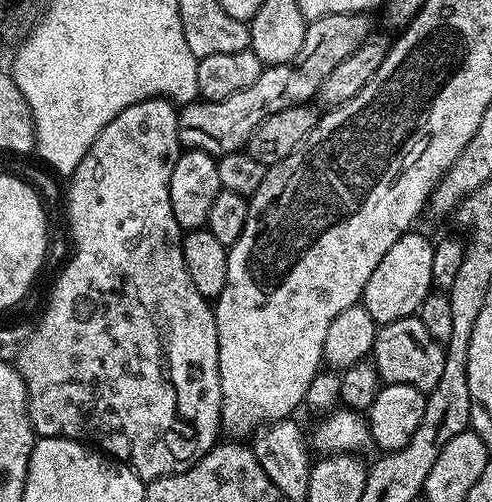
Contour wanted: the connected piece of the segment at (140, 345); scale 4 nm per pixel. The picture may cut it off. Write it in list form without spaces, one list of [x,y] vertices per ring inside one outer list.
[[[150,97],[146,101],[129,105],[124,111],[120,111],[120,115],[116,115],[116,119],[112,119],[112,123],[108,123],[104,127],[104,131],[100,131],[100,135],[96,135],[92,147],[80,159],[80,167],[76,167],[76,171],[70,174],[68,178],[70,186],[66,189],[66,217],[70,220],[70,241],[74,244],[74,254],[67,259],[66,266],[62,269],[62,274],[55,279],[54,286],[50,289],[50,298],[46,301],[46,310],[43,311],[42,318],[38,321],[38,326],[31,331],[30,338],[23,345],[21,342],[16,351],[16,358],[18,357],[16,368],[19,376],[22,377],[23,387],[26,389],[26,410],[30,413],[30,426],[34,429],[35,434],[38,437],[85,439],[91,446],[97,447],[101,452],[113,457],[115,461],[121,461],[129,465],[146,483],[155,481],[158,477],[167,477],[173,473],[183,473],[191,469],[200,458],[205,457],[214,448],[220,437],[220,422],[222,420],[222,392],[220,391],[220,379],[218,378],[218,328],[216,327],[214,310],[211,302],[207,298],[202,297],[200,291],[196,291],[196,283],[192,283],[192,279],[188,275],[188,267],[184,263],[184,255],[182,254],[180,230],[176,219],[172,215],[172,203],[168,195],[168,183],[172,179],[172,167],[176,167],[179,152],[178,109],[169,100],[162,97]]]

